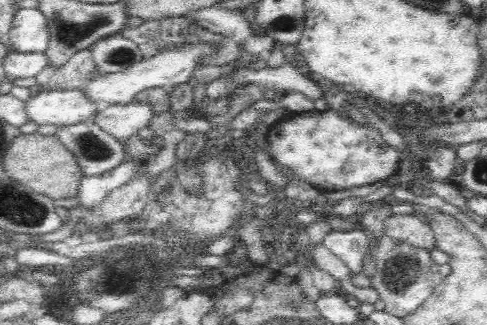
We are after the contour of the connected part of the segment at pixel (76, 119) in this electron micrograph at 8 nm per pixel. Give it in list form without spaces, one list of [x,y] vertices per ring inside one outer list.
[[[80,88],[68,91],[44,89],[24,102],[28,121],[36,125],[62,127],[90,121],[98,110]]]

